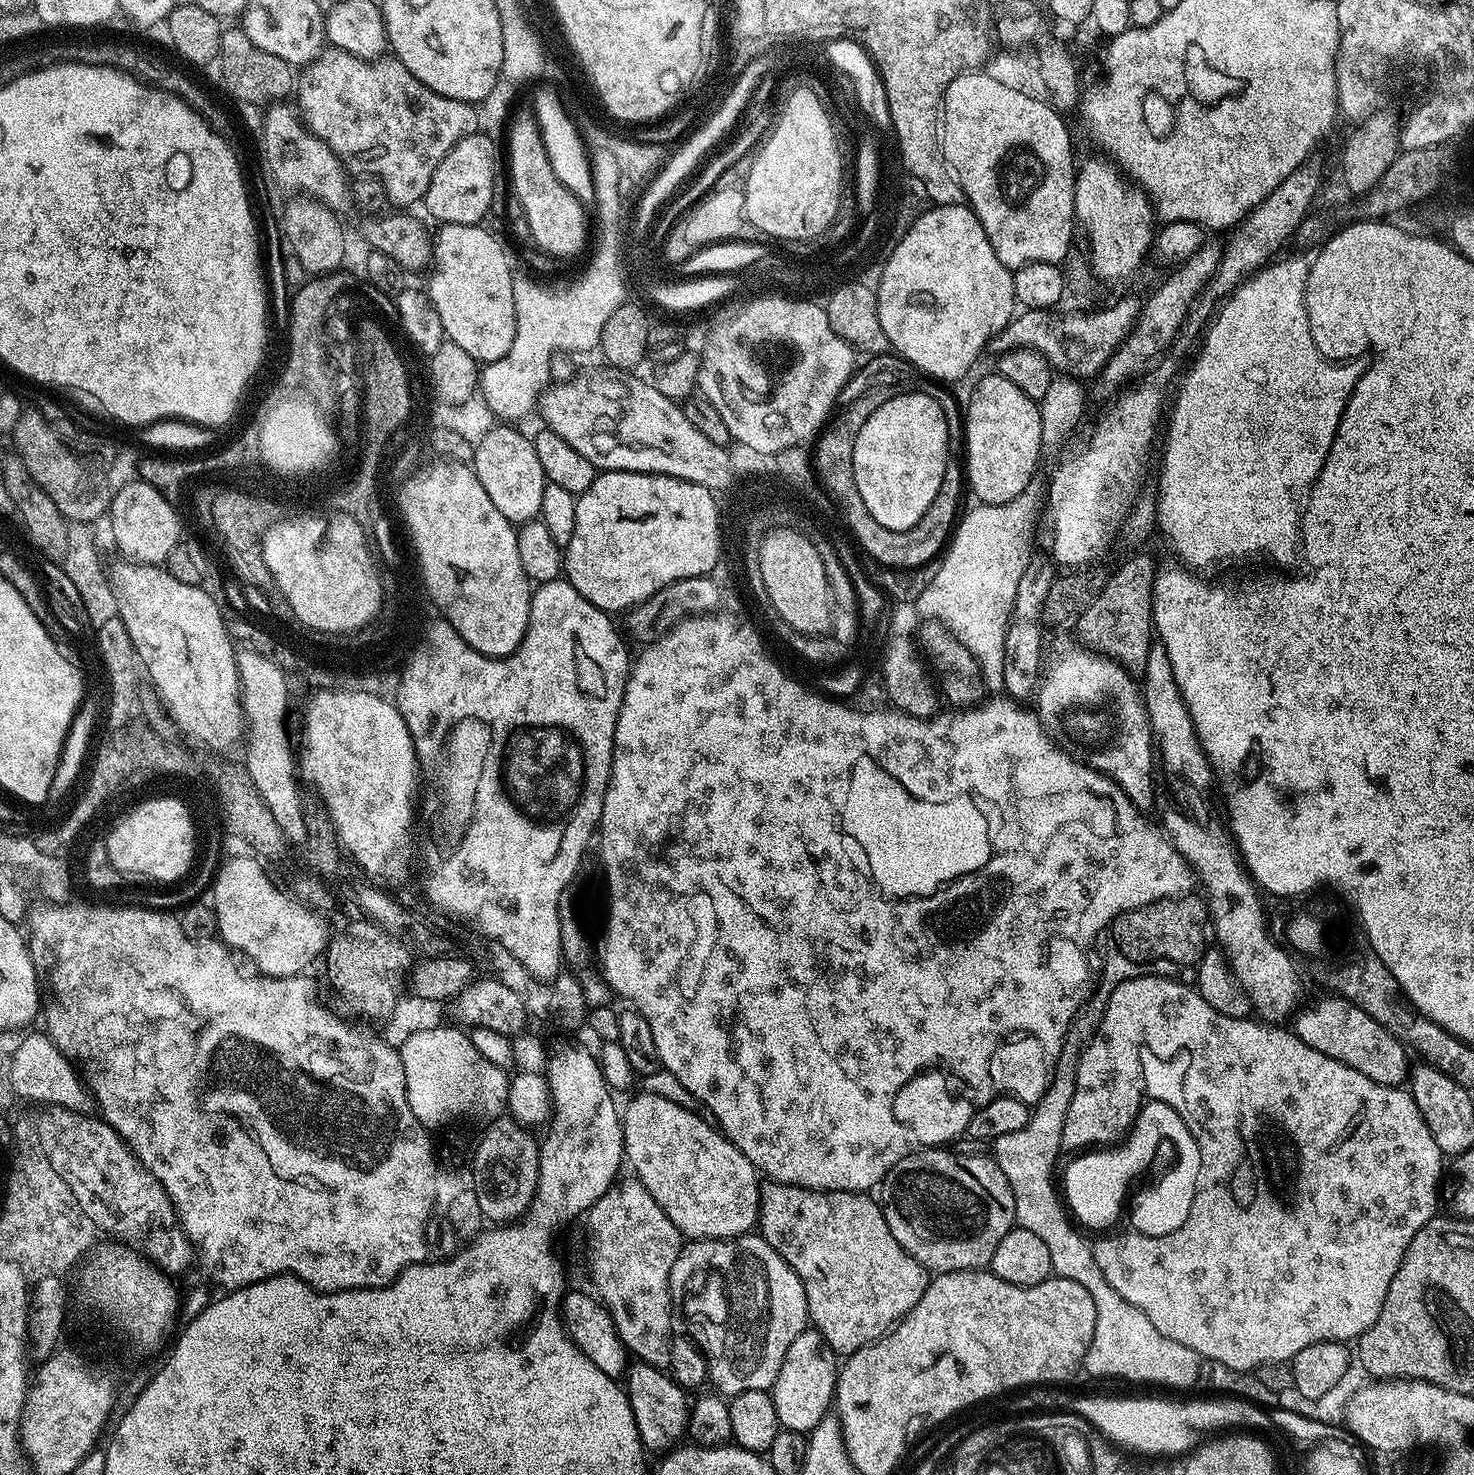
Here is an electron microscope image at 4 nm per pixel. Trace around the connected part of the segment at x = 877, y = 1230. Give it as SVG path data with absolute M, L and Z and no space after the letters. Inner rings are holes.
M764 1182L760 1185L758 1234L792 1267L794 1274L798 1274L798 1278L806 1290L806 1306L808 1307L808 1319L811 1327L822 1334L822 1338L830 1346L830 1350L840 1358L853 1356L855 1352L862 1350L867 1344L875 1344L893 1325L903 1320L904 1315L920 1301L922 1294L928 1289L928 1281L930 1279L929 1269L919 1264L900 1245L898 1238L894 1238L894 1234L890 1234L890 1226L886 1226L883 1208L880 1207L873 1197L872 1200L870 1197L871 1195L868 1192L822 1192L810 1188L800 1188L796 1184Z

